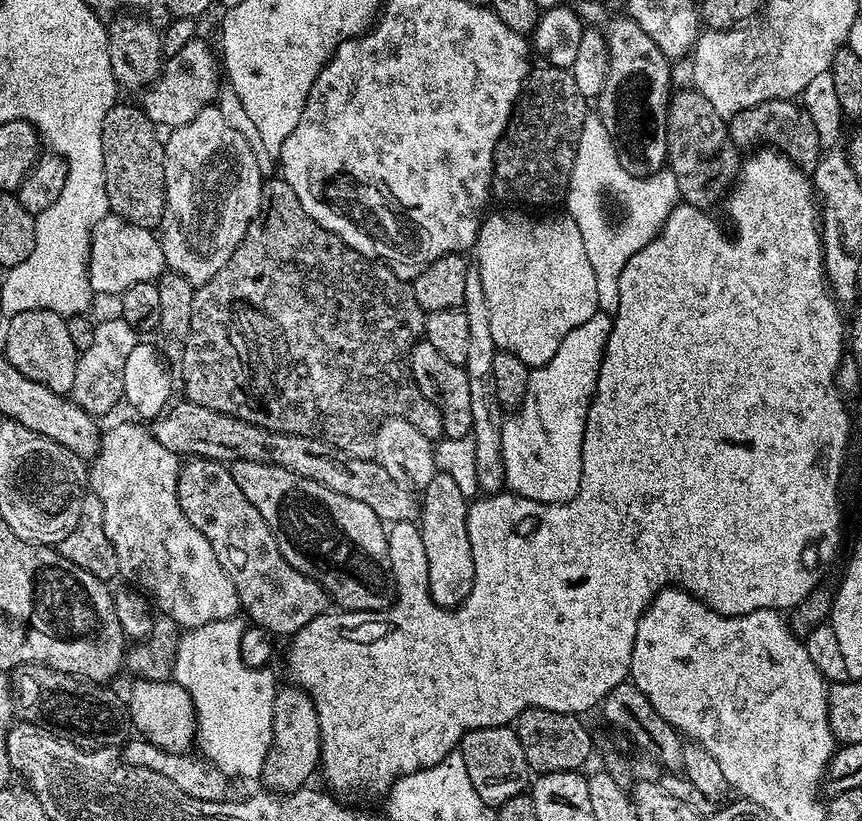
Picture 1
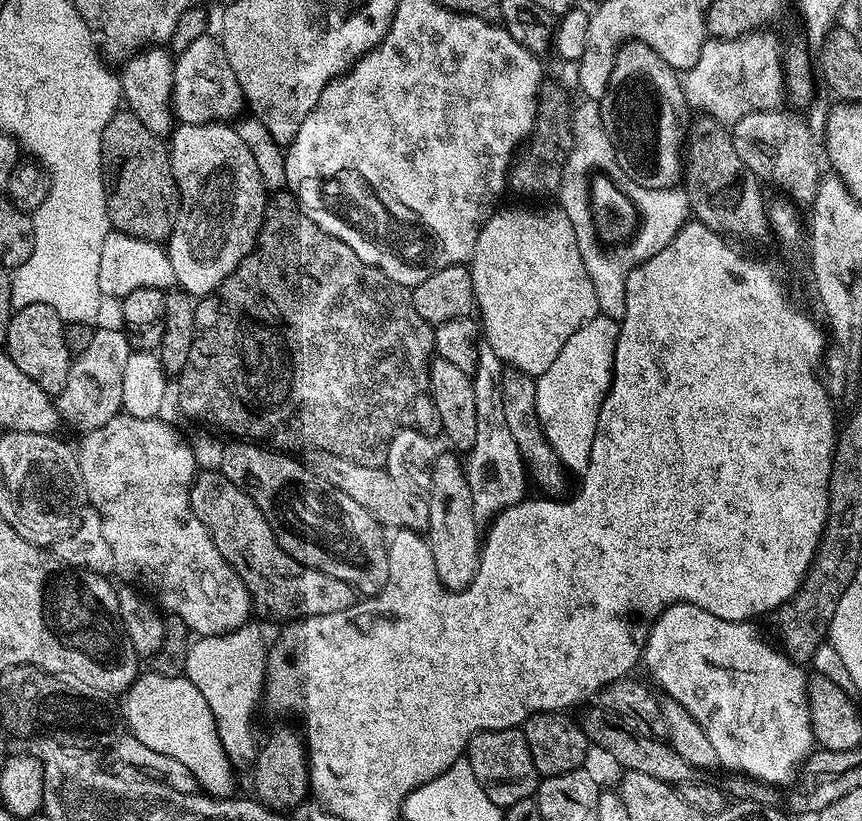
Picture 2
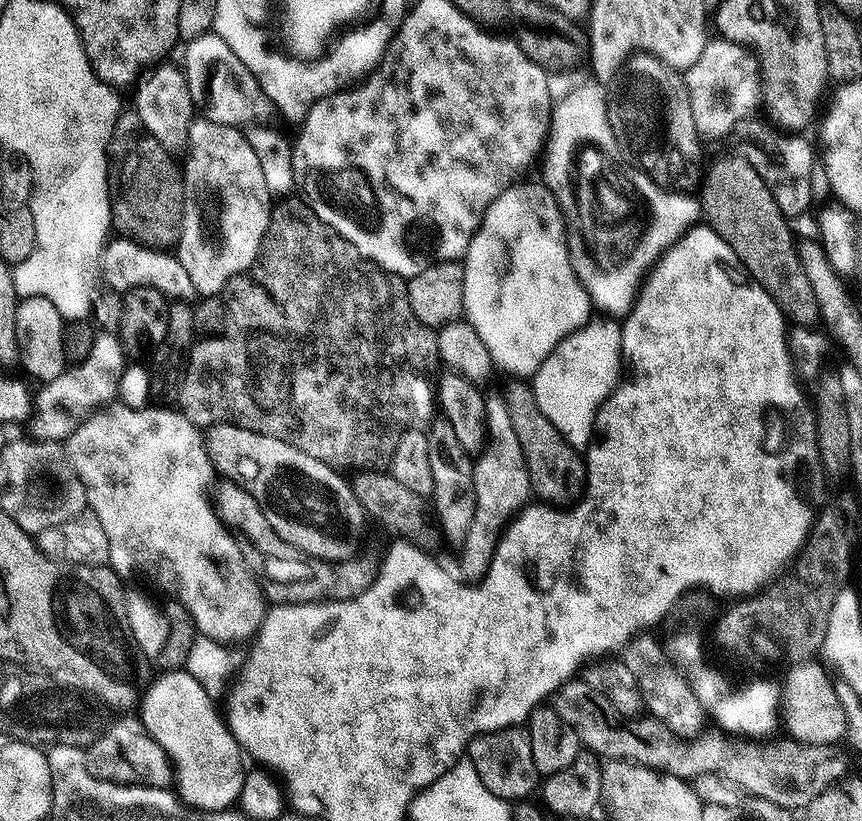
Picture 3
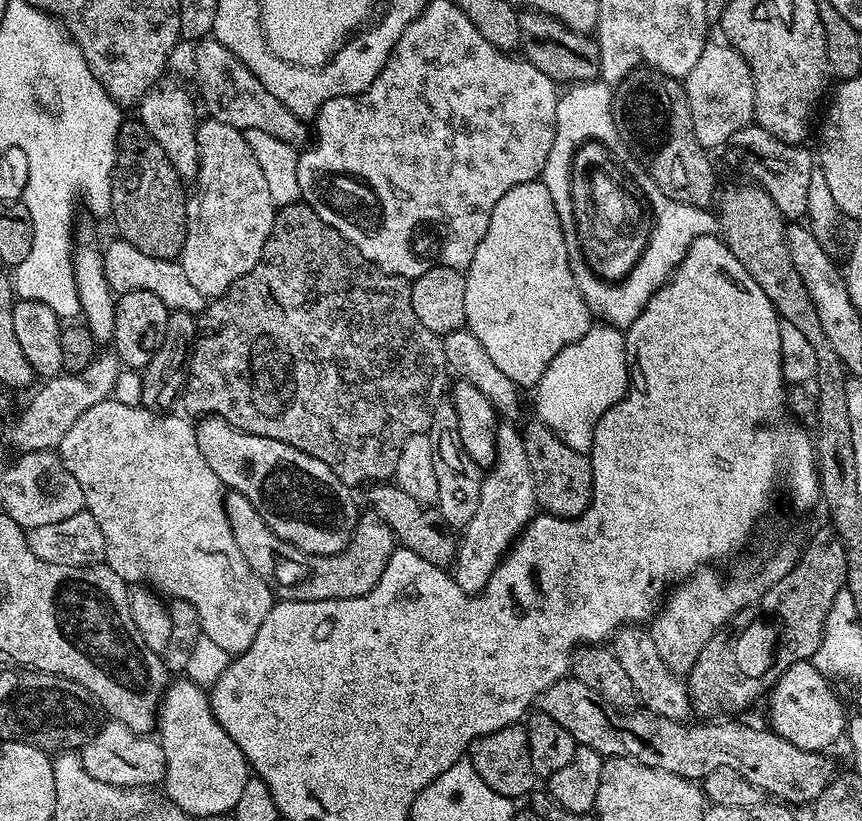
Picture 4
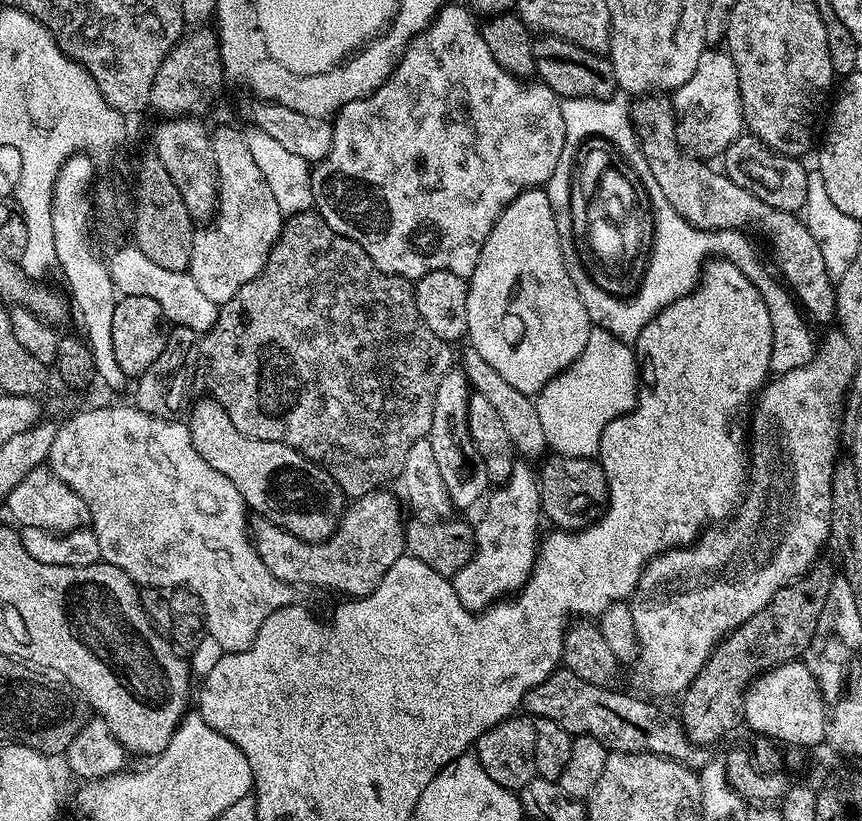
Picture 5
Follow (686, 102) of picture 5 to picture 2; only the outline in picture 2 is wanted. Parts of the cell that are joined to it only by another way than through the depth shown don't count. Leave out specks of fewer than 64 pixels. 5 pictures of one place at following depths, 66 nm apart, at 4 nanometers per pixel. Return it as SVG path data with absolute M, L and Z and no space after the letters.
M757 30L754 32L746 32L743 36L729 36L727 38L708 38L705 39L704 45L702 46L702 54L698 54L698 62L694 62L694 66L687 69L683 73L682 83L684 86L684 98L689 105L692 104L699 113L705 116L713 116L717 122L725 126L731 126L736 121L741 120L746 114L751 112L761 112L767 108L779 108L781 107L782 101L780 101L780 95L783 97L786 92L786 81L784 79L785 65L782 63L782 56L780 60L780 40L775 36L774 33L768 32L772 30Z

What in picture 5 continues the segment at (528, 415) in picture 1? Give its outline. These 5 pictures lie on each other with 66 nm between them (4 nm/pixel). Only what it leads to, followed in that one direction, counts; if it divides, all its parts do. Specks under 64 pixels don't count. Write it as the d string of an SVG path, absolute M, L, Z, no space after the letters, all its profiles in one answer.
M593 327L590 338L586 338L586 346L582 354L567 370L559 372L552 381L535 397L538 418L542 422L542 430L546 430L546 442L553 453L562 456L595 457L600 450L602 430L614 418L628 412L636 405L638 391L638 365L635 351L625 341L606 330Z

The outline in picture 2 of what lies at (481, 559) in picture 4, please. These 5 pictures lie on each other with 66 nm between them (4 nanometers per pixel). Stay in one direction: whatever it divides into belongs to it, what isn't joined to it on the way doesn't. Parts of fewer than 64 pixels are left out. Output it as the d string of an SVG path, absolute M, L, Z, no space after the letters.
M487 342L477 347L476 366L470 375L474 386L478 430L474 433L471 448L467 449L463 466L466 482L470 486L474 518L478 522L491 521L504 508L509 508L511 504L516 504L526 496L526 465L514 442L514 434L510 434L510 426L506 426L506 413L502 411L502 374L505 367L504 361L498 358L498 354L494 354L494 350L490 350Z

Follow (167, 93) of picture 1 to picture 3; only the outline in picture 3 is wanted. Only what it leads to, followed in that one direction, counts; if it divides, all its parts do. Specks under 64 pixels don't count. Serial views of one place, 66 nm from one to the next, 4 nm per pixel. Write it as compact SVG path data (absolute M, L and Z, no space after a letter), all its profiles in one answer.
M215 30L202 34L202 38L187 41L185 48L188 49L184 52L182 69L192 102L198 106L203 119L241 130L251 125L267 125L271 121L268 119L274 116L274 109L262 86L258 86L258 78L238 62L238 54L222 42Z

